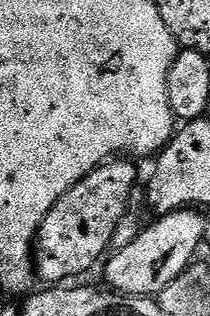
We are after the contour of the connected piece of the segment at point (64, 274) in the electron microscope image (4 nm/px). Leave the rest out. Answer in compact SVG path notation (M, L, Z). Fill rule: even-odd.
M131 159L104 161L53 203L37 231L33 246L33 269L43 283L70 282L67 281L70 277L79 277L99 260L99 264L104 260L135 189L134 164L136 162Z

